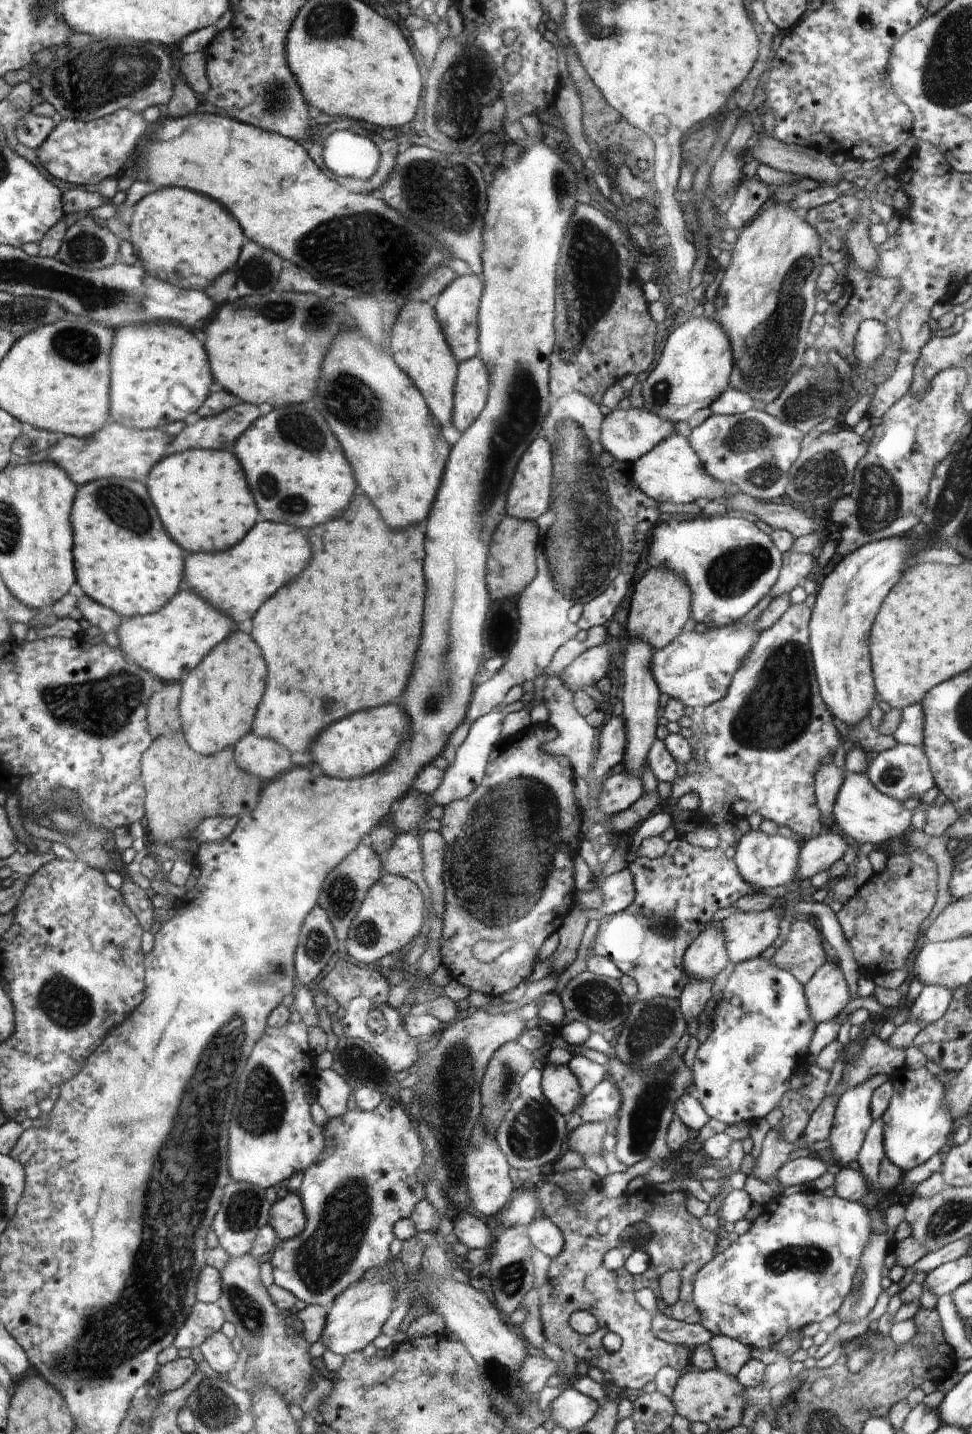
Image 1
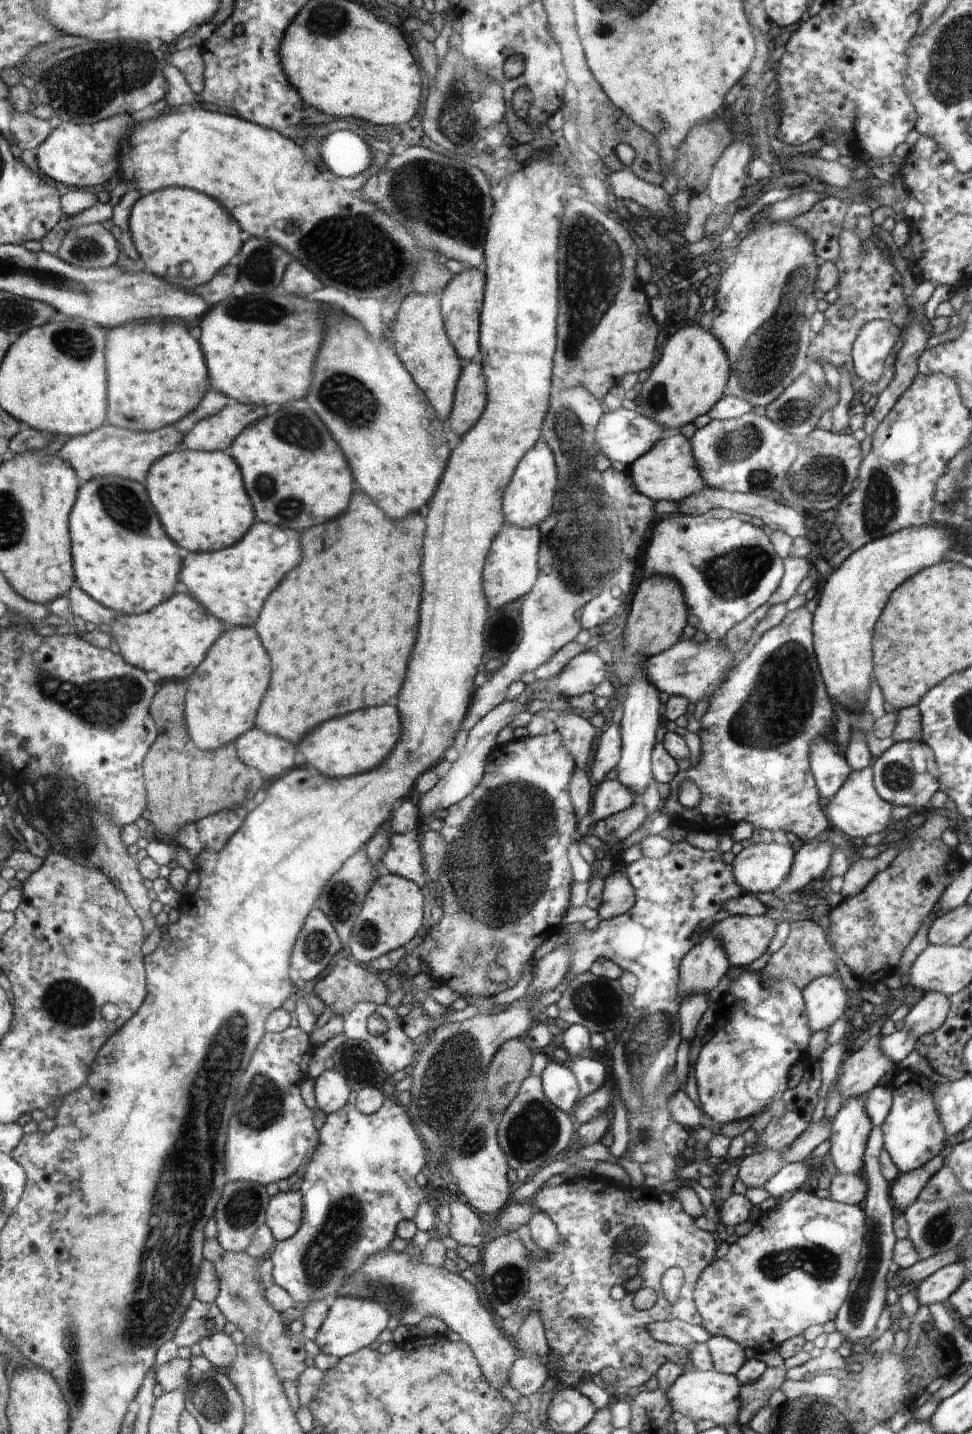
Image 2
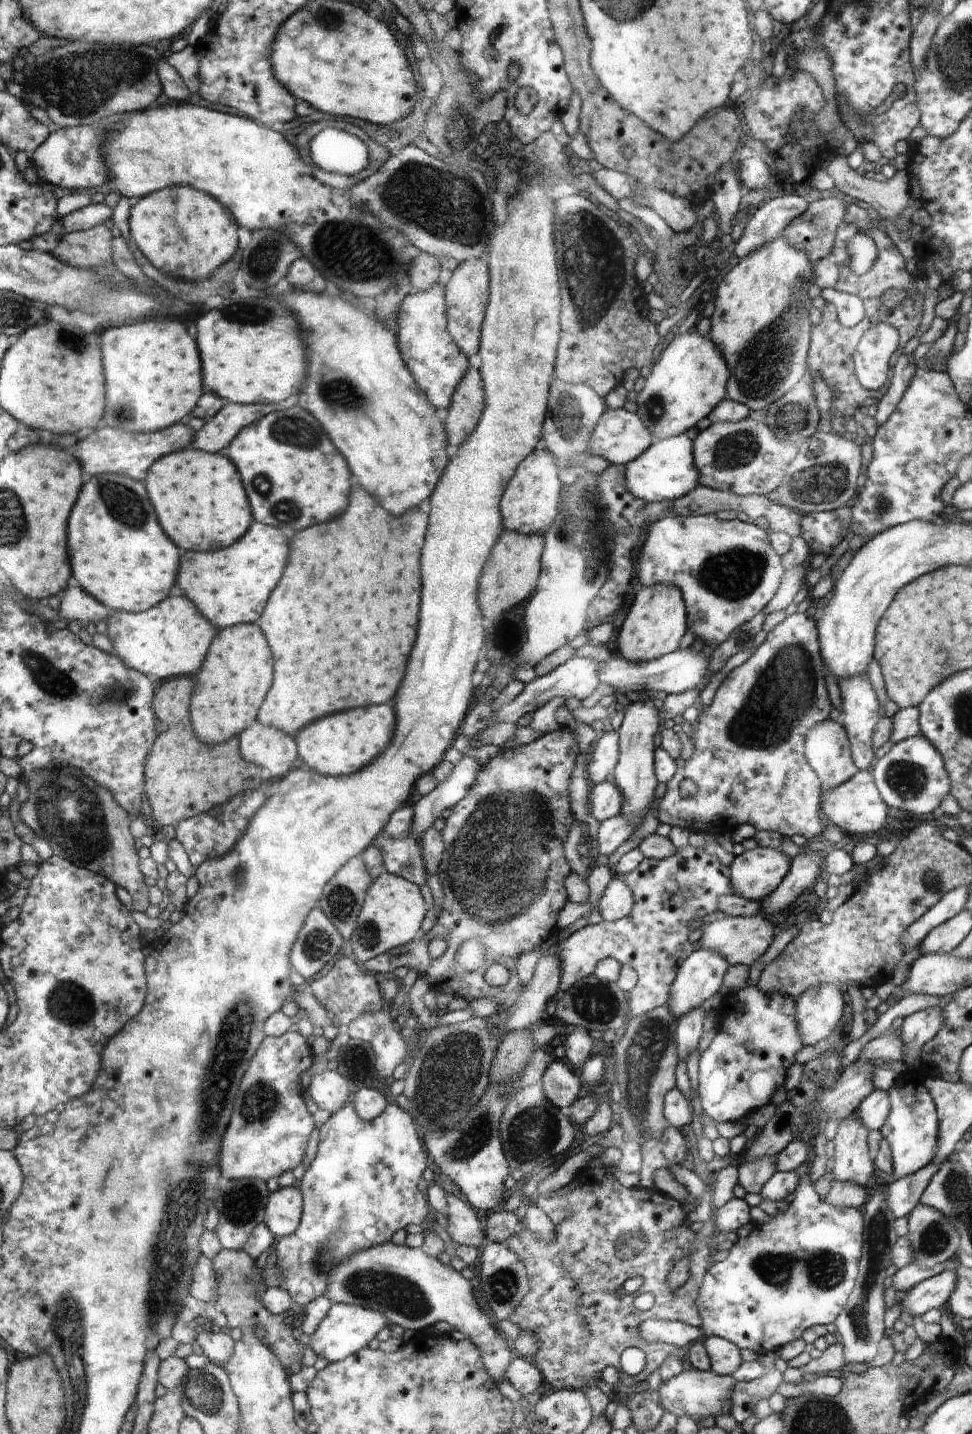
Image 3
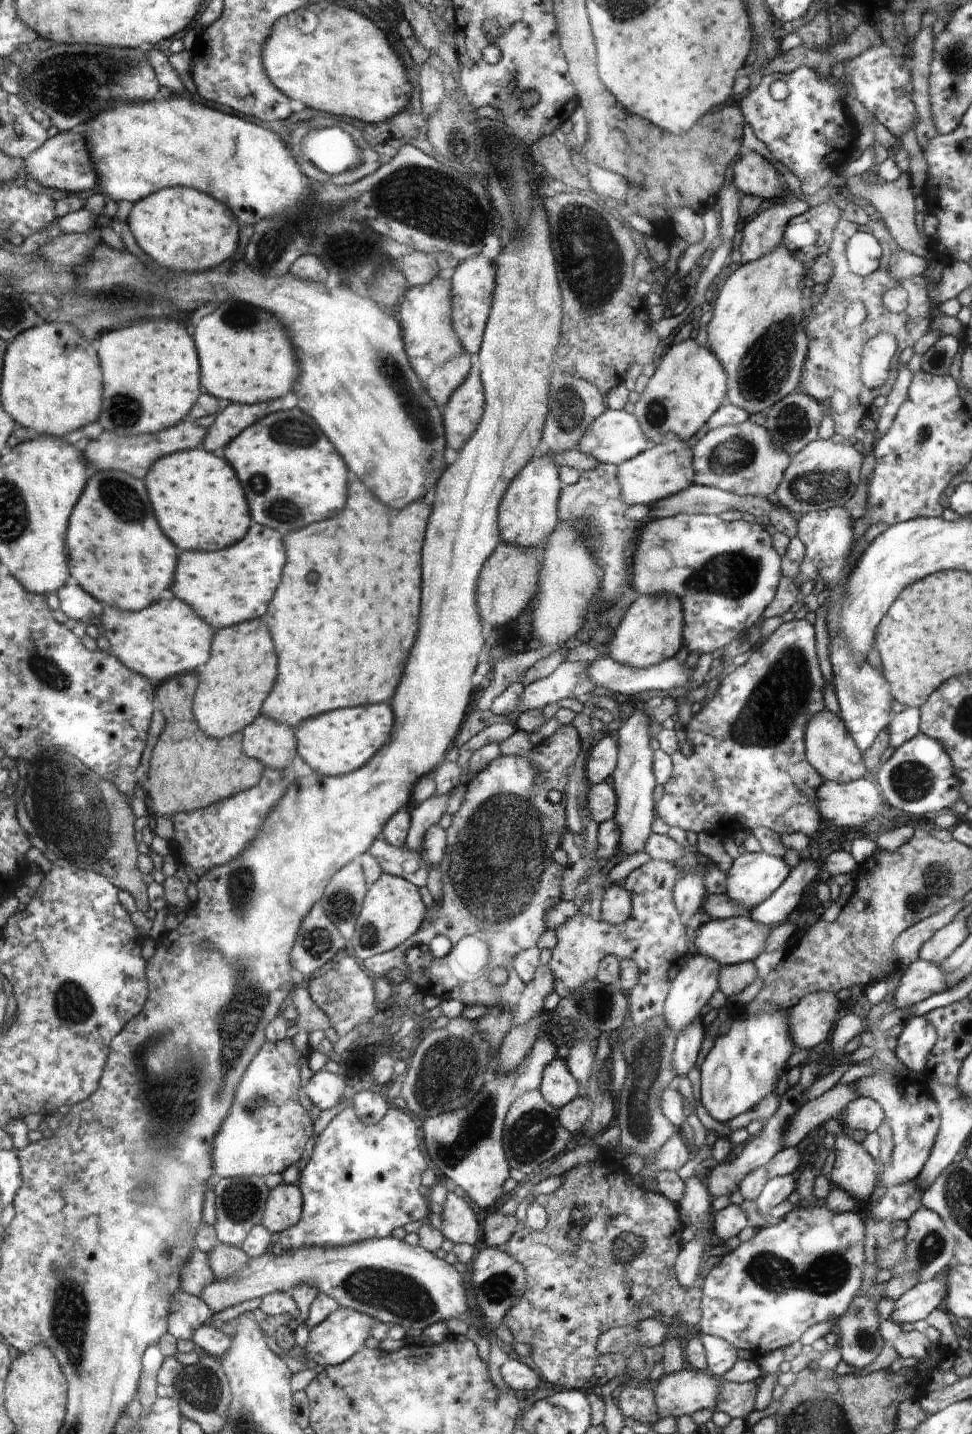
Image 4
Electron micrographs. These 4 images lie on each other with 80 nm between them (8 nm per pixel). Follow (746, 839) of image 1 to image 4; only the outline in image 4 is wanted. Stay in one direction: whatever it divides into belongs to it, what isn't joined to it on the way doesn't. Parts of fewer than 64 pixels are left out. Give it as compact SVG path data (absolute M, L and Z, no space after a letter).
M763 850L757 853L746 851L745 854L741 854L733 860L732 866L727 872L726 895L743 907L753 909L771 897L788 876L790 876L789 869L783 859L768 855Z

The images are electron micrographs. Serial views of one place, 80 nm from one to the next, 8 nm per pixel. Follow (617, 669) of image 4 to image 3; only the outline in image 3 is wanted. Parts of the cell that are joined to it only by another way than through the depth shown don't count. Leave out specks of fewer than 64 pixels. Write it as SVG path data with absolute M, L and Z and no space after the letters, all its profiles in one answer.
M677 650L646 662L628 662L620 656L611 656L598 663L599 682L604 682L614 691L618 690L620 694L625 695L642 690L656 690L669 695L684 693L692 688L704 688L712 676L708 670L710 658L704 658L702 652L692 655L688 650Z

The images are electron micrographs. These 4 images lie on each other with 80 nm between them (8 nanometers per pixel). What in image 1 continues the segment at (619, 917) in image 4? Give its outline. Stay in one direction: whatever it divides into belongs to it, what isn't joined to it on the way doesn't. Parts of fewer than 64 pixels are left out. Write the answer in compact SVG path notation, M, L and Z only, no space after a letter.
M624 867L622 870L610 874L600 890L604 899L602 914L611 916L627 910L635 901L635 880L631 871Z

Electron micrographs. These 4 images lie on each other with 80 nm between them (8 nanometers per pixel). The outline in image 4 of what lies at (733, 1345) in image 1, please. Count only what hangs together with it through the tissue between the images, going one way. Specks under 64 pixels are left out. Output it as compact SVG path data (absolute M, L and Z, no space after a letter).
M702 1334L699 1339L705 1350L707 1372L722 1377L738 1360L737 1348L714 1335Z

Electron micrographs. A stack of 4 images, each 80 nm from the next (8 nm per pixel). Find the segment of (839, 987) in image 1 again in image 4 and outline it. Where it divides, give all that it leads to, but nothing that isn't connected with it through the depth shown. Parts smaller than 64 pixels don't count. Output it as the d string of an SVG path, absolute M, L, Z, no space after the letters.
M824 991L808 993L785 1012L788 1034L798 1049L814 1048L832 1030L836 1022L838 1000Z

